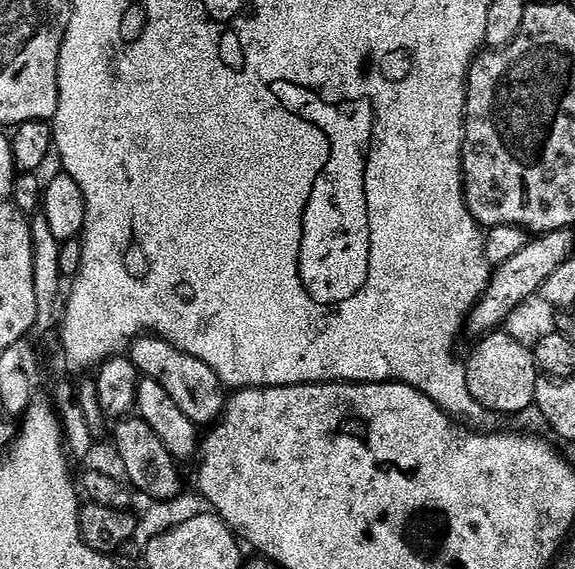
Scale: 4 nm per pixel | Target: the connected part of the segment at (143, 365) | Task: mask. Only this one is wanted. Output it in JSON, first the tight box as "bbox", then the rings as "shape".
{"bbox":[129,334,225,426],"shape":[[[144,334],[136,336],[131,342],[129,349],[129,359],[137,366],[137,370],[146,379],[159,380],[161,386],[165,386],[165,391],[173,402],[177,402],[187,416],[196,426],[211,426],[223,415],[225,407],[225,385],[219,381],[217,374],[205,366],[193,354],[185,354],[185,350],[177,350],[169,341],[161,339],[154,334]]]}

